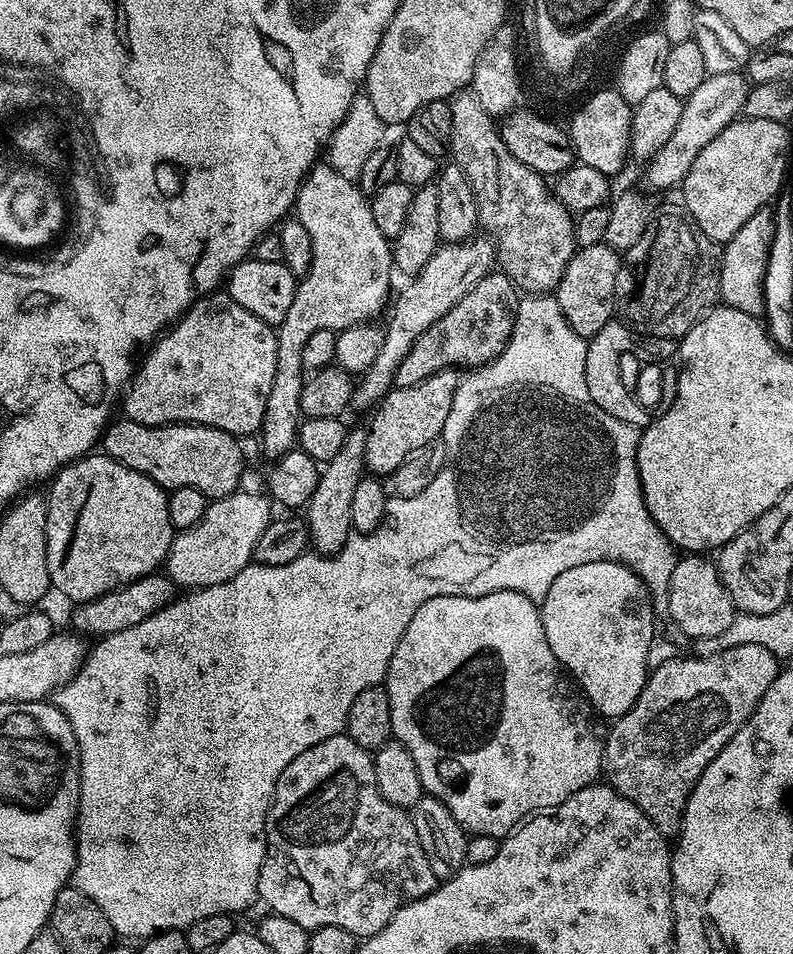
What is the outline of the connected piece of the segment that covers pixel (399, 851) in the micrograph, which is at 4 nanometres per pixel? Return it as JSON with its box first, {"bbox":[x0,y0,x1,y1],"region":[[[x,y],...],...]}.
{"bbox":[258,735,438,938],"region":[[[348,735],[331,736],[318,746],[310,746],[310,750],[302,750],[286,770],[282,770],[282,778],[278,778],[276,792],[272,796],[272,804],[268,808],[268,849],[262,862],[262,870],[258,878],[259,899],[264,900],[265,909],[271,910],[282,918],[290,918],[298,922],[298,926],[309,930],[322,926],[342,926],[342,930],[350,930],[358,938],[367,938],[378,934],[394,918],[394,914],[410,902],[430,894],[438,887],[438,879],[434,870],[430,870],[430,862],[422,850],[422,842],[418,842],[418,830],[414,830],[411,815],[405,809],[394,806],[382,798],[374,778],[373,753],[367,748],[358,746],[358,742],[351,740]]]}

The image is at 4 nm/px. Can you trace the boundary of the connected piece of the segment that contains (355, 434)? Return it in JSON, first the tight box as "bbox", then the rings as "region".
{"bbox":[306,427,367,554],"region":[[[363,427],[352,428],[347,433],[341,450],[334,458],[322,464],[318,486],[314,486],[314,494],[306,505],[306,523],[311,547],[320,554],[331,554],[347,542],[354,529],[350,518],[350,509],[354,503],[354,486],[365,475],[364,451],[366,448],[367,431]]]}

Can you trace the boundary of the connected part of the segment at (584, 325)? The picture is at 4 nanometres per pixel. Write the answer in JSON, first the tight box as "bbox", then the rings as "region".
{"bbox":[554,242,621,338],"region":[[[603,242],[585,248],[577,247],[570,258],[554,295],[558,306],[562,306],[562,314],[579,336],[590,338],[607,324],[613,323],[621,263],[621,253]]]}

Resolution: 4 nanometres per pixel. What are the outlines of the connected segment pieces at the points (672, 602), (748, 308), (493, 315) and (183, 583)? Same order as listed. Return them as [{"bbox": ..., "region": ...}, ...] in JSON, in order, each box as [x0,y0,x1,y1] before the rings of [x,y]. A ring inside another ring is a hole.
[{"bbox":[668,554,738,641],"region":[[[684,554],[677,559],[674,574],[670,574],[668,614],[671,623],[686,630],[693,641],[714,638],[722,634],[722,630],[726,630],[732,620],[737,619],[738,609],[726,586],[722,586],[715,559],[704,554]]]},{"bbox":[720,206,776,318],"region":[[[765,206],[754,210],[754,214],[723,245],[720,257],[720,300],[727,307],[742,310],[757,318],[765,315],[764,311],[764,275],[767,259],[770,258],[771,244],[774,242],[776,218],[771,207]]]},{"bbox":[395,270,521,387],"region":[[[493,270],[487,276],[476,283],[457,304],[450,306],[438,322],[434,322],[419,338],[410,346],[410,350],[396,370],[395,387],[414,386],[434,374],[438,374],[447,368],[457,370],[475,370],[484,364],[489,364],[510,342],[514,322],[516,321],[516,307],[520,305],[521,297],[518,295],[516,283],[499,270]]]},{"bbox":[166,490,274,590],"region":[[[237,490],[231,492],[228,496],[213,499],[208,505],[206,514],[202,514],[202,518],[198,523],[177,531],[173,535],[172,545],[166,559],[166,575],[173,584],[184,590],[209,588],[210,586],[221,584],[230,578],[234,578],[234,574],[238,574],[246,565],[253,563],[258,538],[261,538],[263,531],[273,521],[274,513],[272,513],[273,505],[270,503],[267,495],[261,494],[259,496],[256,492],[244,491]]]}]

